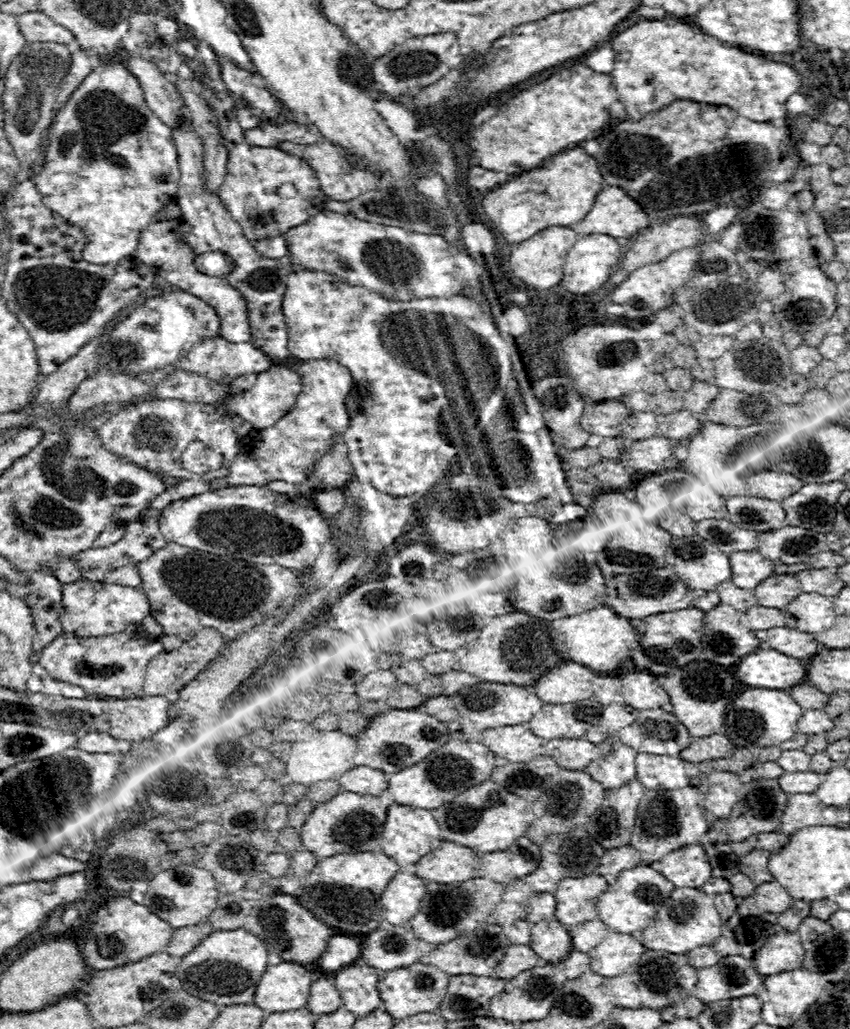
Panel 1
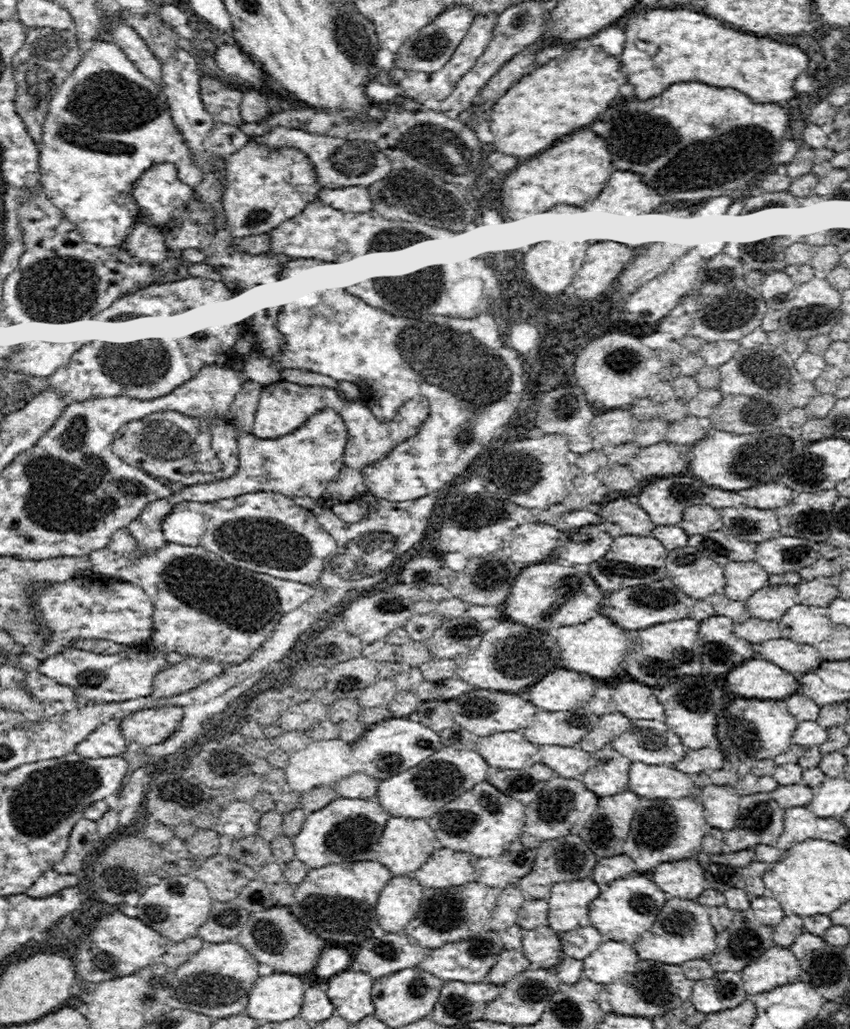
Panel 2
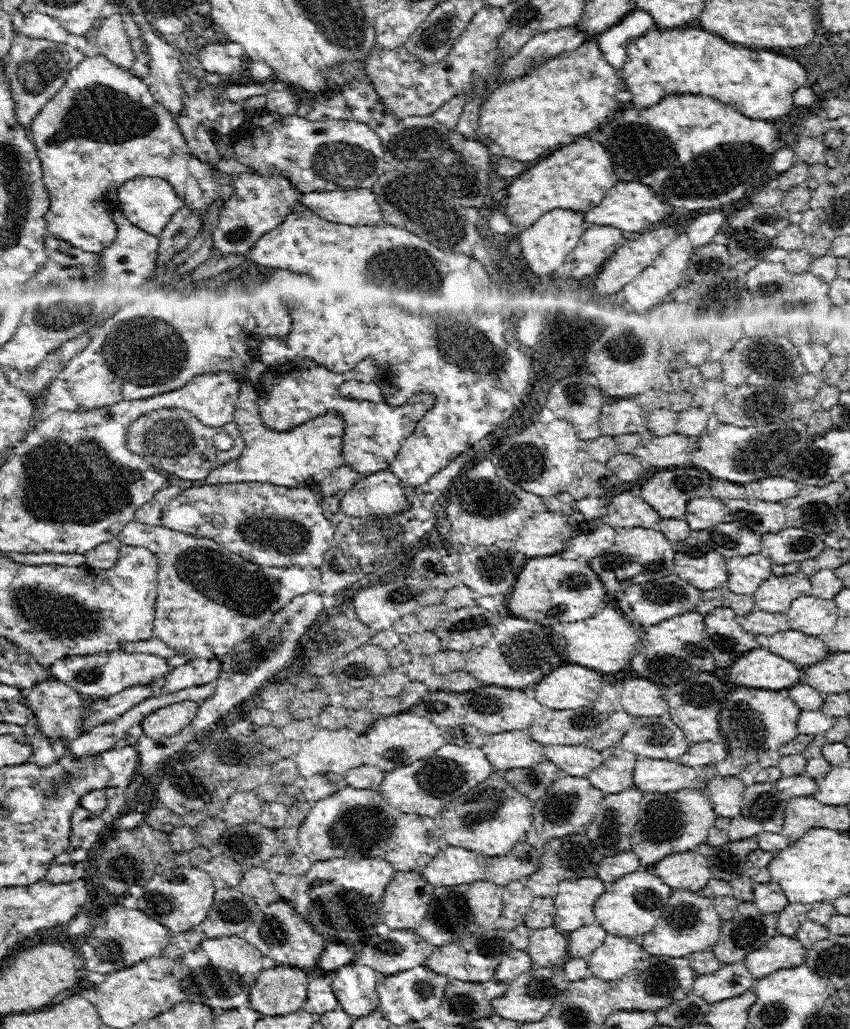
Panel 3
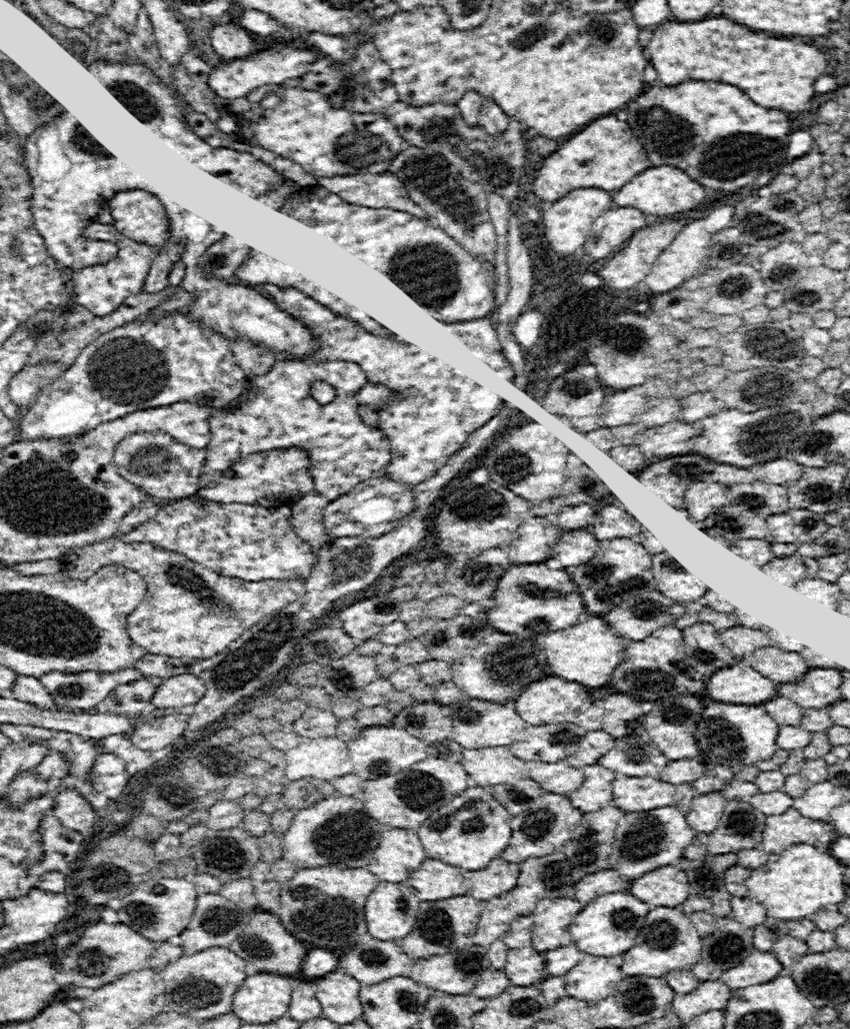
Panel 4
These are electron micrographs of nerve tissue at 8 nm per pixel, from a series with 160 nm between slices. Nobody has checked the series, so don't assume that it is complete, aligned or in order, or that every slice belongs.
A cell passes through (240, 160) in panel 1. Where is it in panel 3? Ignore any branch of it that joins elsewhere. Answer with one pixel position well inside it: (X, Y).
(260, 203)

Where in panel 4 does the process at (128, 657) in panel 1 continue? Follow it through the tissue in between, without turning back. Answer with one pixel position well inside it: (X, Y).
(85, 690)

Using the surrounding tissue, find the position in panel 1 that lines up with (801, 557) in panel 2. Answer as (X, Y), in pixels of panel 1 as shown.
(805, 546)

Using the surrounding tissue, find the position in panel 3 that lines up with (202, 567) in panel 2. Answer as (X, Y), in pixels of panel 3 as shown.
(209, 558)

